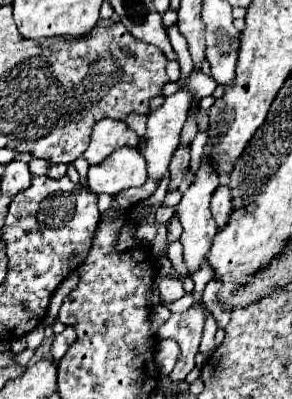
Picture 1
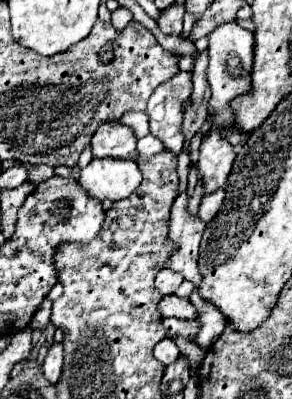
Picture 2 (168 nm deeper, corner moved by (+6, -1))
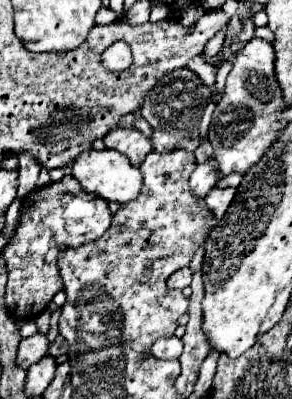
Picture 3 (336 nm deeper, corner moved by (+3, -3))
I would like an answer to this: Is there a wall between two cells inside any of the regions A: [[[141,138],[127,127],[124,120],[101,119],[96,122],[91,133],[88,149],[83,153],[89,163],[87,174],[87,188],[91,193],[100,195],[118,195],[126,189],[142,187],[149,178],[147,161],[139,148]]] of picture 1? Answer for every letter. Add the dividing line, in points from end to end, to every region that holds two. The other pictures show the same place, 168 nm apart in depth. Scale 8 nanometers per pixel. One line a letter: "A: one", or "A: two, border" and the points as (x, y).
A: two, border (138, 148), (121, 146), (110, 152), (99, 162), (89, 166)

